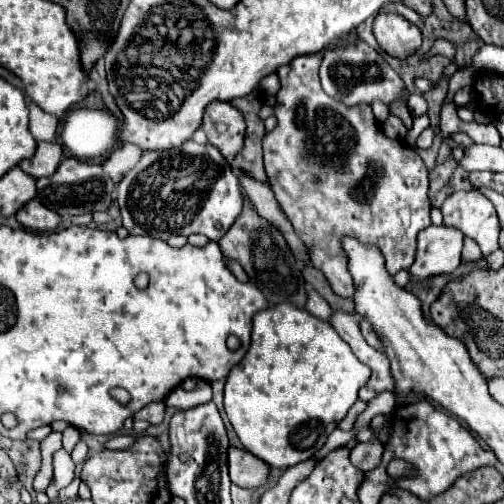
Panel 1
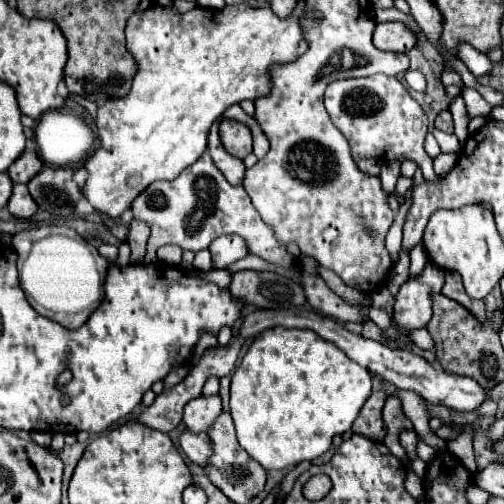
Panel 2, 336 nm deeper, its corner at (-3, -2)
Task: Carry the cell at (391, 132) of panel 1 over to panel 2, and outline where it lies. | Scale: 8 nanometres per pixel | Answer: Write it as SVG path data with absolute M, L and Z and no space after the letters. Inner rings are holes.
M462 88L462 96L466 100L466 108L468 108L468 118L472 119L478 114L488 116L492 106L474 90L474 88Z

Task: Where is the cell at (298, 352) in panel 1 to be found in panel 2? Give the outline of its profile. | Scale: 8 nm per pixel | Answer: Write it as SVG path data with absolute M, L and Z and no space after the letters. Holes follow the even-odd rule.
M268 328L256 336L230 384L230 414L240 446L266 470L322 456L336 434L350 430L370 396L370 372L312 330Z

